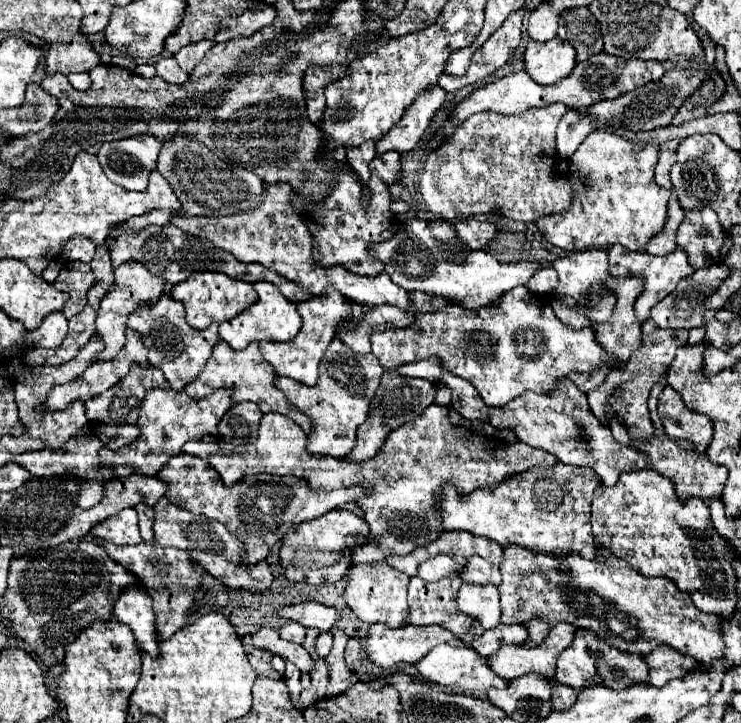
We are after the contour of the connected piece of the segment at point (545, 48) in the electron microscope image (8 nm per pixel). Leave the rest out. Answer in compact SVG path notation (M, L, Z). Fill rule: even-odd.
M561 39L545 43L529 41L525 47L525 71L539 85L553 85L567 77L575 67L575 49Z

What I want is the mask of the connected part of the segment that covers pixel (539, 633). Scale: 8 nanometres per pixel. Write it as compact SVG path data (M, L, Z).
M535 617L535 619L531 619L531 621L525 621L525 623L521 623L525 629L527 629L527 633L529 633L529 637L527 637L527 641L523 643L525 647L535 647L535 645L539 645L539 643L543 643L543 639L549 635L549 631L551 631L551 625L545 621L545 619L541 619L541 617Z

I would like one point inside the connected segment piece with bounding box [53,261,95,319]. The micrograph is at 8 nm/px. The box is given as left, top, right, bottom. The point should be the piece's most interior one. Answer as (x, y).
(76, 278)

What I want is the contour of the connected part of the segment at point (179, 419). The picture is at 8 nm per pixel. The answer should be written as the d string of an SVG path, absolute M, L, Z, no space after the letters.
M151 389L145 395L145 401L141 405L139 413L140 435L143 434L145 440L139 437L133 441L139 441L139 447L147 449L149 443L149 453L157 455L167 455L167 459L179 454L179 447L185 445L187 441L211 441L217 437L217 425L223 419L223 415L235 405L231 391L229 389L217 389L213 395L203 397L203 399L191 399L185 393L173 393L173 389Z

